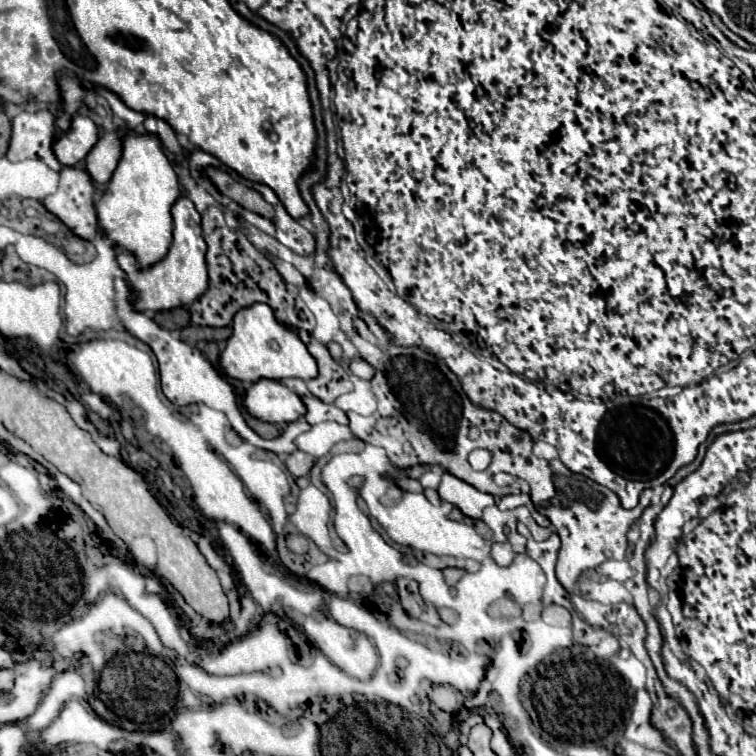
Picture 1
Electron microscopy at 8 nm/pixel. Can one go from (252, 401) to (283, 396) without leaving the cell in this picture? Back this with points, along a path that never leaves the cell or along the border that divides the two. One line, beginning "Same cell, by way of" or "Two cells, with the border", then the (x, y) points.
Same cell, by way of (268, 405)

